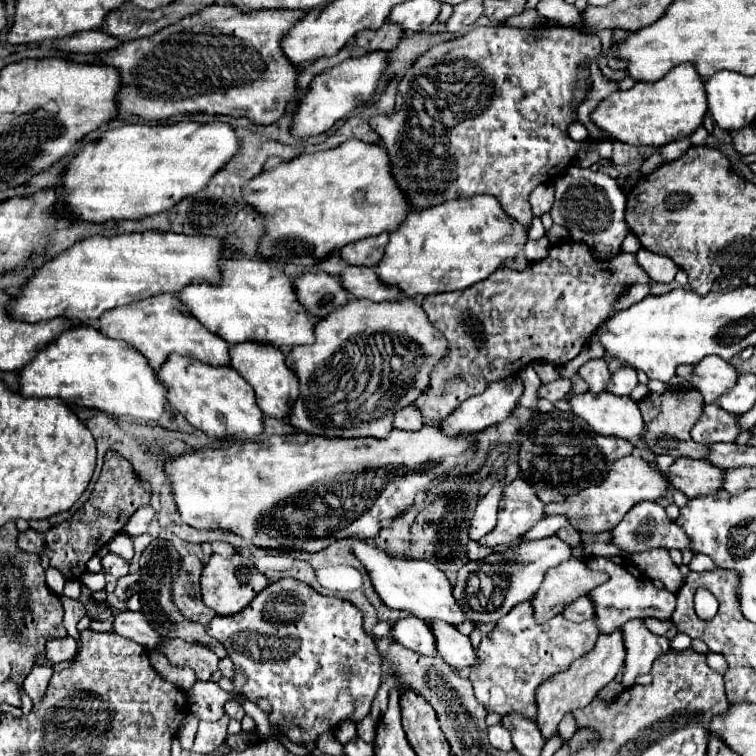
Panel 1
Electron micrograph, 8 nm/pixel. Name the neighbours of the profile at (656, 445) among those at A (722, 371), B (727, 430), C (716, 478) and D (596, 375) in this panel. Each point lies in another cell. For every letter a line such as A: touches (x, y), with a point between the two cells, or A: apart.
A: touches (700, 393)
B: touches (692, 427)
C: touches (690, 457)
D: apart

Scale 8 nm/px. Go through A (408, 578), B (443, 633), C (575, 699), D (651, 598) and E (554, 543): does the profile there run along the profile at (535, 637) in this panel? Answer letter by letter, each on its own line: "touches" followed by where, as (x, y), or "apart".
A: apart
B: touches (475, 663)
C: touches (557, 673)
D: touches (597, 626)
E: touches (510, 610)

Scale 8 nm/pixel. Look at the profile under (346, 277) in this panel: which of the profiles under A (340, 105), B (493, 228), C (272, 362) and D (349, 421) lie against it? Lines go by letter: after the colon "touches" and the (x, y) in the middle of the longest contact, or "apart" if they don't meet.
A: apart
B: touches (384, 284)
C: apart
D: touches (374, 301)

